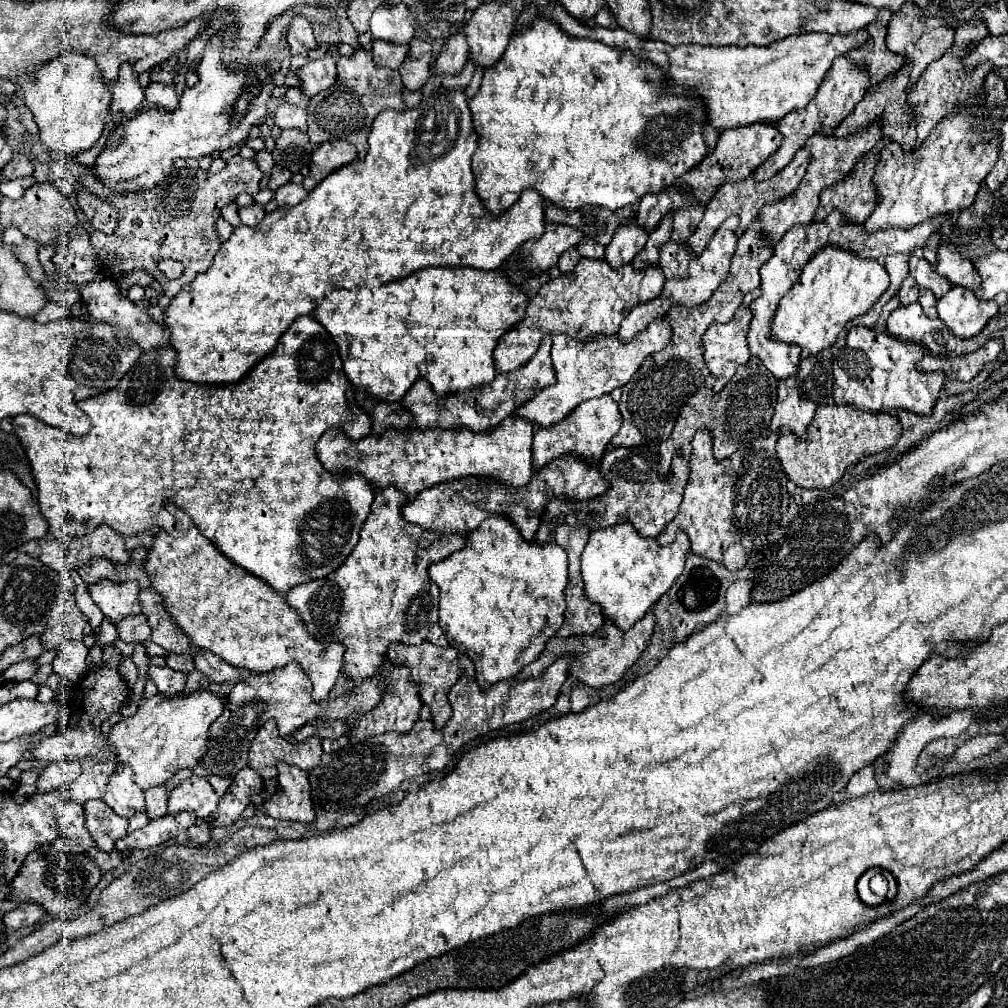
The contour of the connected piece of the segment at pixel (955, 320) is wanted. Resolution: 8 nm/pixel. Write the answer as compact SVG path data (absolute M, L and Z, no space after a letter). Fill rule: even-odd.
M953 285L939 301L939 319L961 339L975 337L987 325L991 317L997 315L999 307L1007 301L1007 293L999 293L991 301L981 301L971 289Z

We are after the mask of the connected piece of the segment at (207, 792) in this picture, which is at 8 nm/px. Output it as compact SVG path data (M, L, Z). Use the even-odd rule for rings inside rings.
M193 775L169 793L167 813L177 815L181 811L193 811L199 819L207 819L217 809L217 803L219 797L209 785L209 781Z

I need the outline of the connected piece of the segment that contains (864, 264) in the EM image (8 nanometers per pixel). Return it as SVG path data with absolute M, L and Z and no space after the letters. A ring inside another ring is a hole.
M825 247L805 265L799 281L781 299L769 325L769 337L773 341L799 345L803 357L817 355L835 343L847 321L867 313L887 287L889 275L877 261L859 259L845 249Z

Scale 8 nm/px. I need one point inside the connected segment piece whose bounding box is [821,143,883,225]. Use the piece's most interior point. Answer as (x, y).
(854, 196)

